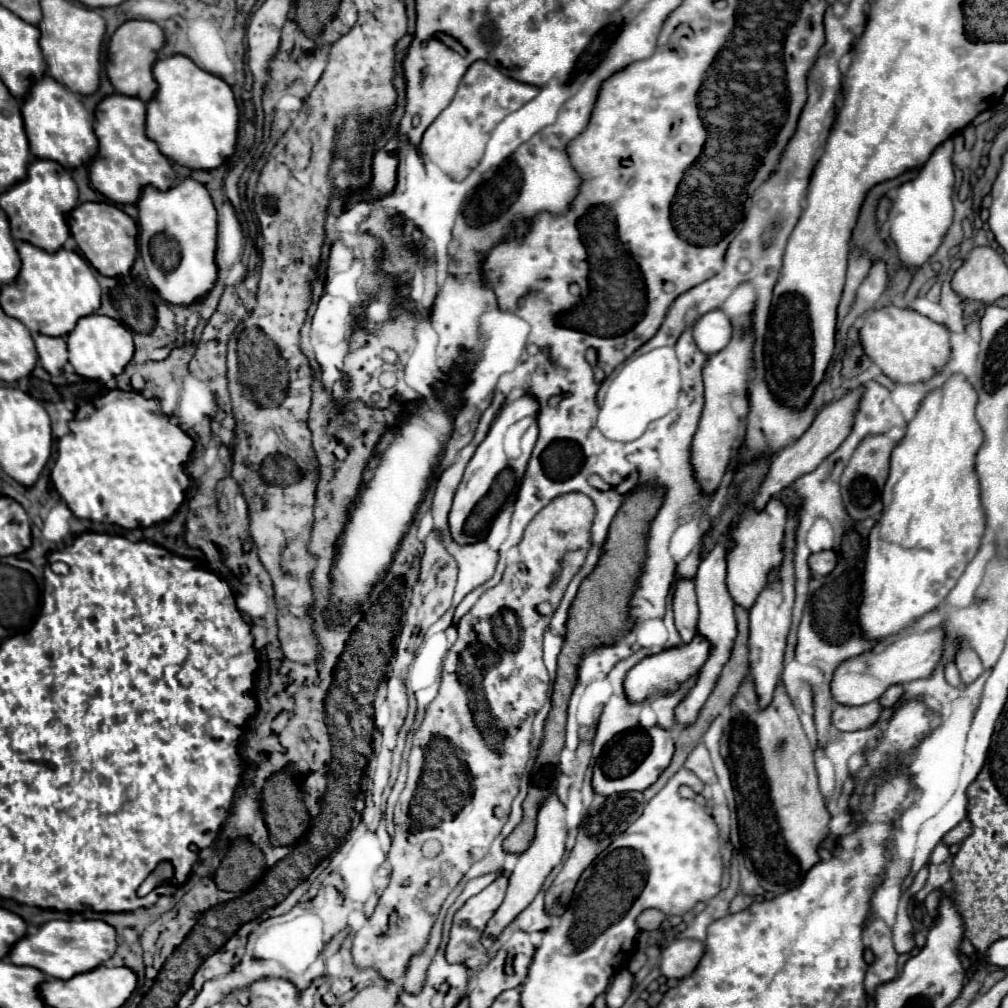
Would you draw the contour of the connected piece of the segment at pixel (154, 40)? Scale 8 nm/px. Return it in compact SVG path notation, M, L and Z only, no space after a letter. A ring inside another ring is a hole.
M129 20L129 22L121 24L115 30L115 34L111 36L107 64L105 64L105 72L107 72L107 78L113 84L113 88L119 94L139 98L141 90L143 90L143 70L145 70L145 102L147 102L157 90L157 82L153 78L151 68L157 60L157 50L161 50L161 46L163 46L163 30L155 22Z

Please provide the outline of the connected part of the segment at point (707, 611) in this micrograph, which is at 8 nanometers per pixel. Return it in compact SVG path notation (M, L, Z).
M723 538L699 564L699 570L695 574L695 590L697 590L697 602L699 602L699 620L697 620L697 634L701 634L711 650L709 650L709 658L707 662L703 664L699 676L697 676L697 682L695 686L685 694L685 698L677 704L675 708L675 730L673 734L679 734L683 728L695 724L695 720L699 718L701 714L701 708L705 706L709 694L713 692L715 684L717 684L717 678L723 670L723 666L727 664L729 656L731 656L731 648L733 648L733 642L735 642L735 636L737 636L737 624L735 624L735 614L733 614L733 598L725 586L725 574L727 574L727 566L725 566L725 554L727 554L727 548L729 548L729 542Z

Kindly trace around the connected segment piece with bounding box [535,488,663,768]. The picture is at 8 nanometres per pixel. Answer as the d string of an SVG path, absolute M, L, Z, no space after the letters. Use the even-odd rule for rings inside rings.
M637 488L629 494L629 498L623 502L619 508L617 516L611 522L607 540L601 550L601 558L595 566L595 570L581 582L579 592L569 608L569 618L567 618L567 634L565 634L565 644L561 648L561 654L557 658L557 678L553 684L553 696L551 696L551 712L545 722L543 730L543 740L541 748L535 760L535 766L545 766L557 764L557 754L563 748L565 742L565 718L567 718L567 702L575 684L575 674L577 674L577 664L589 648L595 648L599 644L611 644L617 634L625 632L629 628L627 624L627 600L633 594L641 562L645 558L645 536L647 536L647 526L655 512L661 506L663 492L661 490L649 490L649 488Z

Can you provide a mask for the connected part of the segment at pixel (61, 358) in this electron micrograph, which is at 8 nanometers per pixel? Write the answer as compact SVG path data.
M33 334L35 348L39 354L39 364L51 374L59 376L67 362L67 344L63 338L53 338L45 334Z

